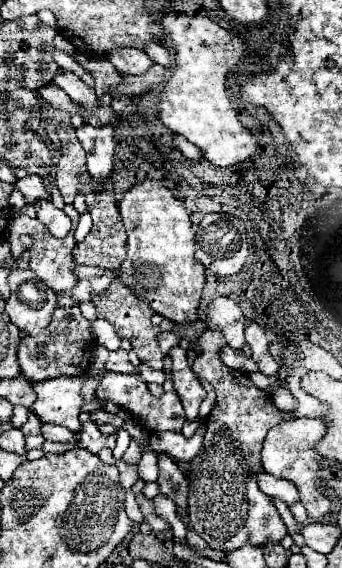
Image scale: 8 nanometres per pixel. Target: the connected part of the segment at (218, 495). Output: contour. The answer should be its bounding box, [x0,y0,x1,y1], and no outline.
[187,330,295,552]

